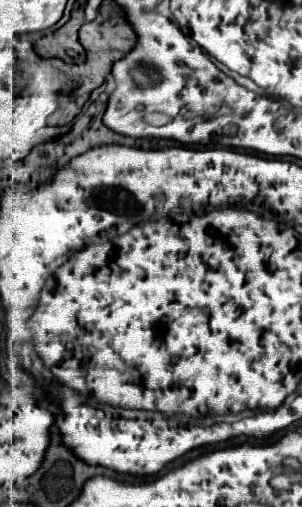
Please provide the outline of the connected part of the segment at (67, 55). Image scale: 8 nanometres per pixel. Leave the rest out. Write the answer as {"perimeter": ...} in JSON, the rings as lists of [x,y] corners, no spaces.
{"perimeter":[[[82,17],[70,19],[64,27],[39,39],[34,44],[35,52],[44,58],[58,57],[70,65],[86,61],[86,51],[78,41],[78,29],[84,23]]]}

